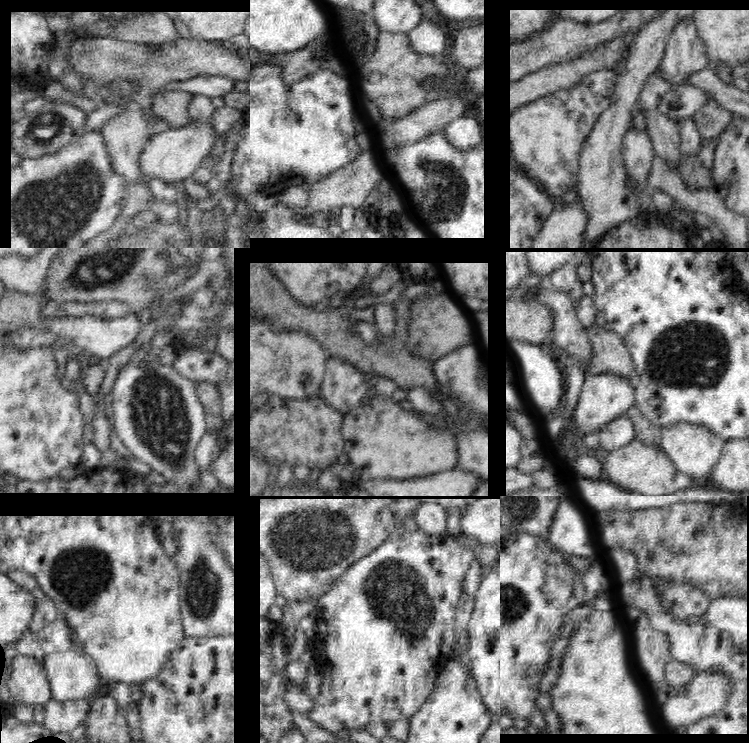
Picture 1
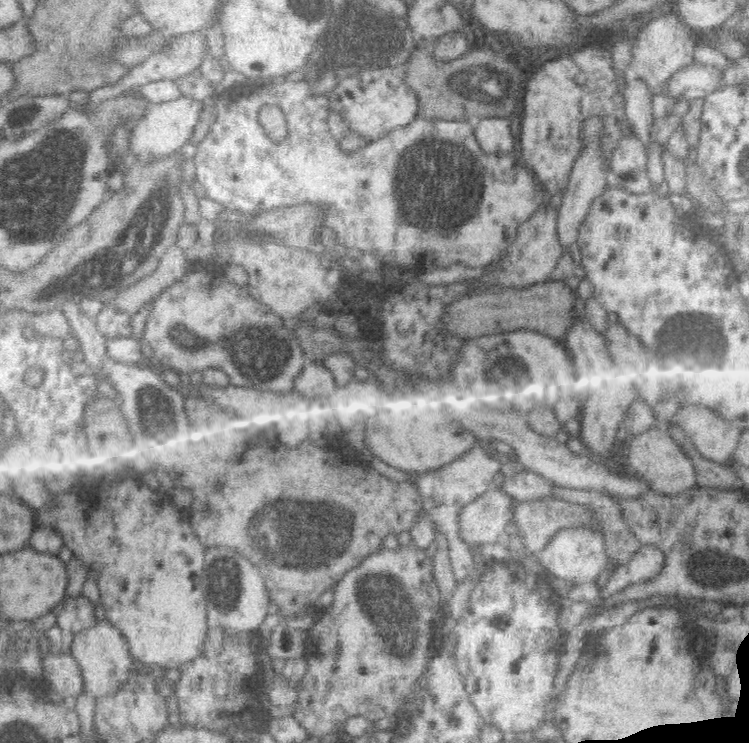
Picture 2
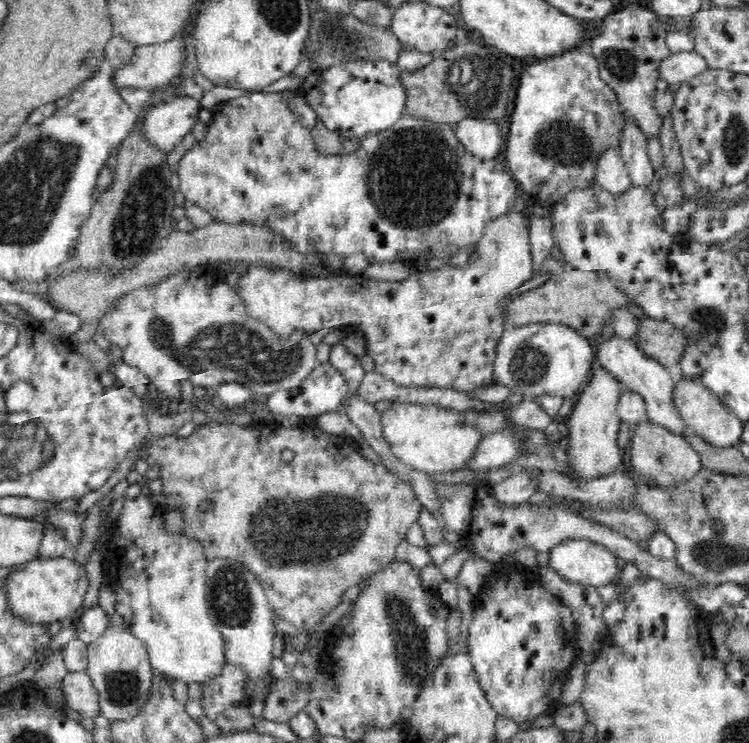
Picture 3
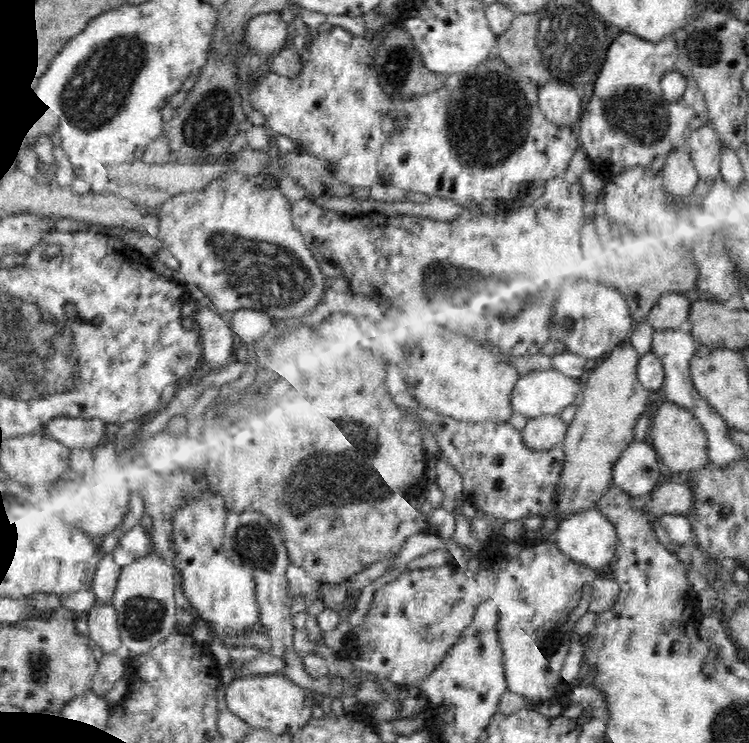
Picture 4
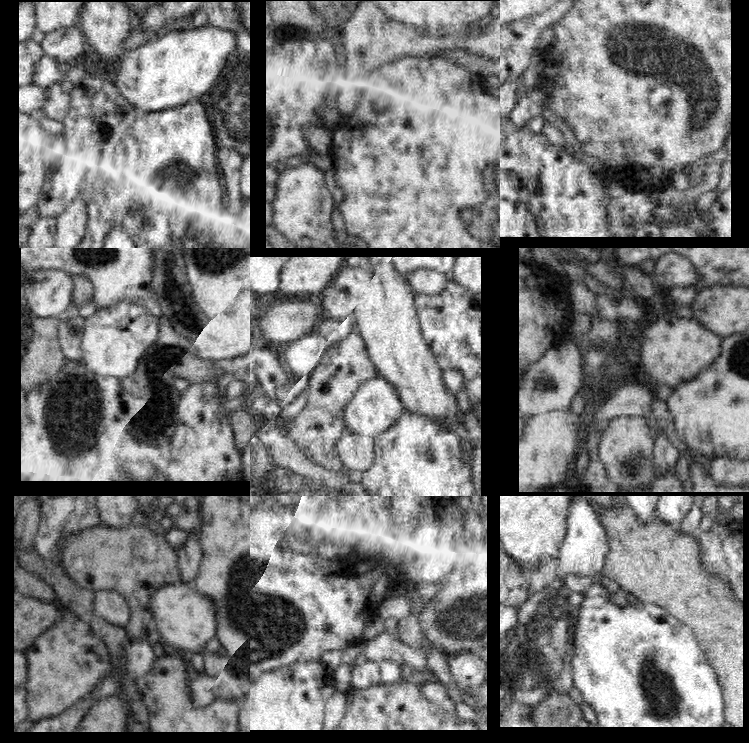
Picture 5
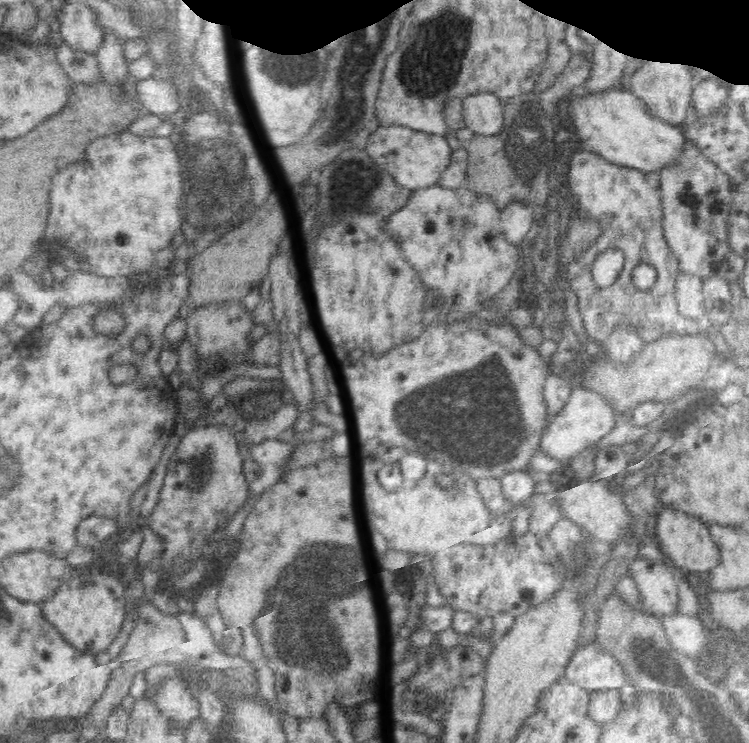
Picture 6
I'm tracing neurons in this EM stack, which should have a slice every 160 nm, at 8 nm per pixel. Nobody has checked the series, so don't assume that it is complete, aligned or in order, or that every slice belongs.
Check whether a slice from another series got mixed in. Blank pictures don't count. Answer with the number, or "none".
none

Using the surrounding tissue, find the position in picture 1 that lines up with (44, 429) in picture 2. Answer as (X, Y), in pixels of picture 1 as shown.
(44, 421)

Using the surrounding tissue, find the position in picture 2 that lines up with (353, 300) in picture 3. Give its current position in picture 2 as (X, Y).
(367, 294)

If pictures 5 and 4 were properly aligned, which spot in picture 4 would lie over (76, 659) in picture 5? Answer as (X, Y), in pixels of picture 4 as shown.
(708, 365)

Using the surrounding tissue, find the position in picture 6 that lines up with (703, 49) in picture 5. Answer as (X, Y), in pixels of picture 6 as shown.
(267, 572)

